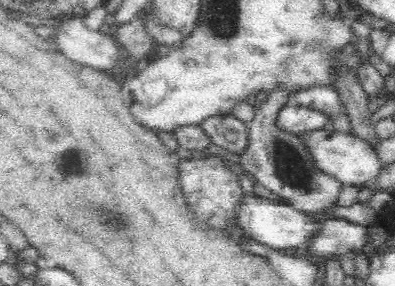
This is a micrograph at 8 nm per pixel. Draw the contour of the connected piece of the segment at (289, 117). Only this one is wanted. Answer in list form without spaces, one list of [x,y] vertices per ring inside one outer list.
[[[294,93],[288,95],[286,105],[279,109],[275,126],[284,132],[297,135],[322,129],[329,121],[328,115],[323,115],[300,105],[294,99]]]

